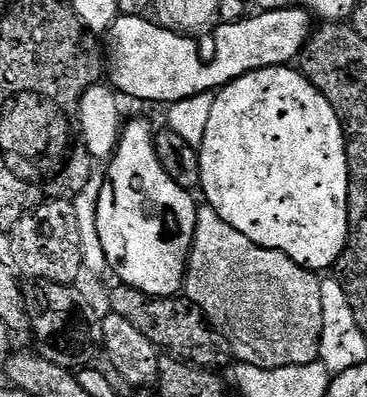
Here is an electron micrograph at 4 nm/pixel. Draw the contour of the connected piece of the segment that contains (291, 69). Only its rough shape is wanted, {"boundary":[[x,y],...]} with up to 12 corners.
{"boundary":[[294,66],[217,89],[205,203],[311,270],[345,236],[346,135]]}

